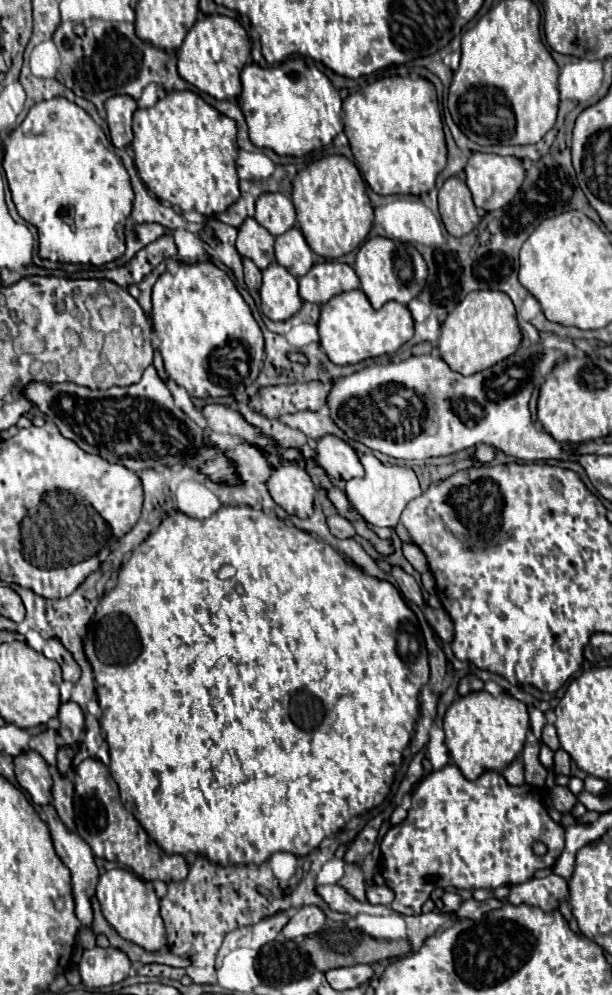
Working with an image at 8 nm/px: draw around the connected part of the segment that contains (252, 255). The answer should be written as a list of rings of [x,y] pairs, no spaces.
[[[246,218],[238,228],[236,250],[240,256],[250,258],[260,270],[264,270],[274,260],[274,236],[254,218]]]

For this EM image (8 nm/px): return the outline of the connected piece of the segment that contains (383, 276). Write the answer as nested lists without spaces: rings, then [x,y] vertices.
[[[384,236],[368,238],[360,246],[360,250],[356,254],[354,270],[362,282],[364,294],[368,296],[368,300],[374,308],[380,308],[388,300],[408,304],[412,298],[418,296],[418,292],[422,290],[422,286],[426,282],[426,274],[428,274],[426,264],[418,250],[410,252],[410,248],[404,248],[404,244],[384,238]]]

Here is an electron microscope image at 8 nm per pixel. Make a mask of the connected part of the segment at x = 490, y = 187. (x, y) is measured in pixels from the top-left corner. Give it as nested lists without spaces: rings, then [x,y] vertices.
[[[472,152],[464,172],[466,172],[466,184],[468,184],[470,192],[472,192],[474,204],[478,208],[486,210],[486,212],[498,210],[498,208],[506,206],[516,196],[516,192],[520,190],[520,186],[524,182],[522,162],[518,158],[514,158],[514,156],[498,156],[498,154]]]

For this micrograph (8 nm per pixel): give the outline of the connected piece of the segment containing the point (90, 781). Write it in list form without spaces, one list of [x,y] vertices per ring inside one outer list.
[[[86,758],[76,768],[76,774],[74,774],[74,822],[76,822],[76,834],[90,844],[96,857],[107,861],[118,861],[128,868],[136,868],[136,874],[146,881],[160,879],[165,883],[176,882],[188,874],[189,865],[180,854],[164,856],[160,846],[156,846],[156,842],[150,840],[150,836],[140,826],[140,822],[134,816],[128,816],[126,808],[120,802],[116,782],[112,780],[108,768],[96,758]]]

